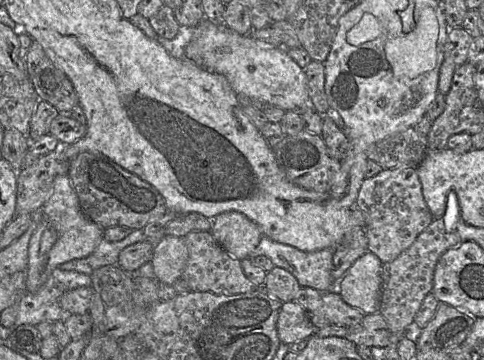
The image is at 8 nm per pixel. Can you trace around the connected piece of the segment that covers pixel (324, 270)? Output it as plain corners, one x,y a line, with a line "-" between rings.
262,236
249,258
266,256
274,266
290,272
301,287
314,288
324,293
333,292
338,282
331,276
333,254
334,248
305,252

